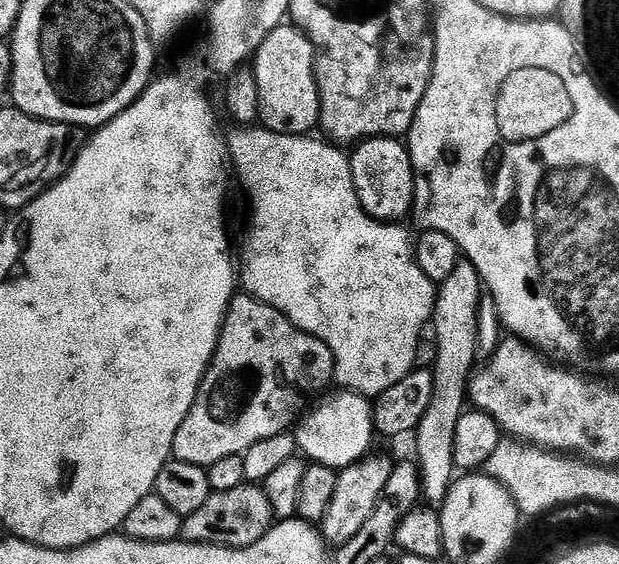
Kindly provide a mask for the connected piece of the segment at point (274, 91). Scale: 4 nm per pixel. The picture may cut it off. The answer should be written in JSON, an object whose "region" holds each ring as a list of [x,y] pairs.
{"region":[[[280,25],[266,36],[252,59],[251,66],[259,93],[260,126],[280,135],[309,135],[321,118],[317,74],[313,72],[313,42],[297,26]]]}

